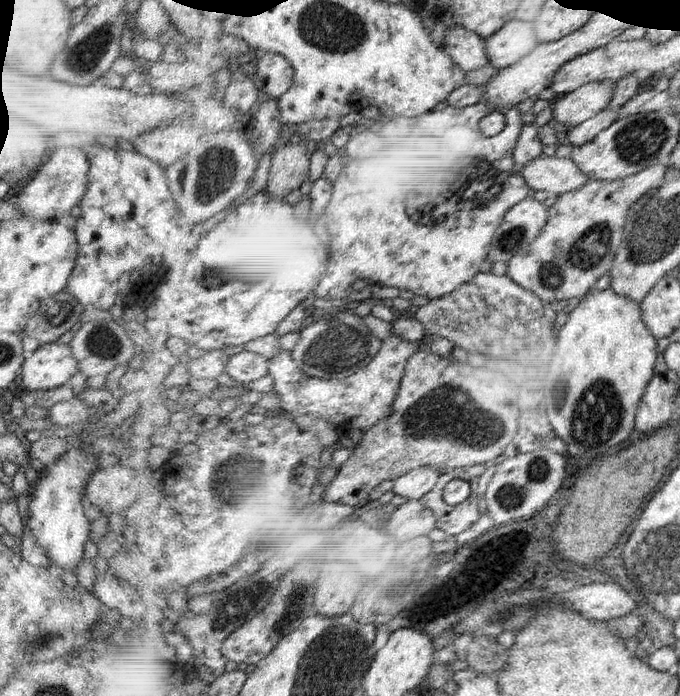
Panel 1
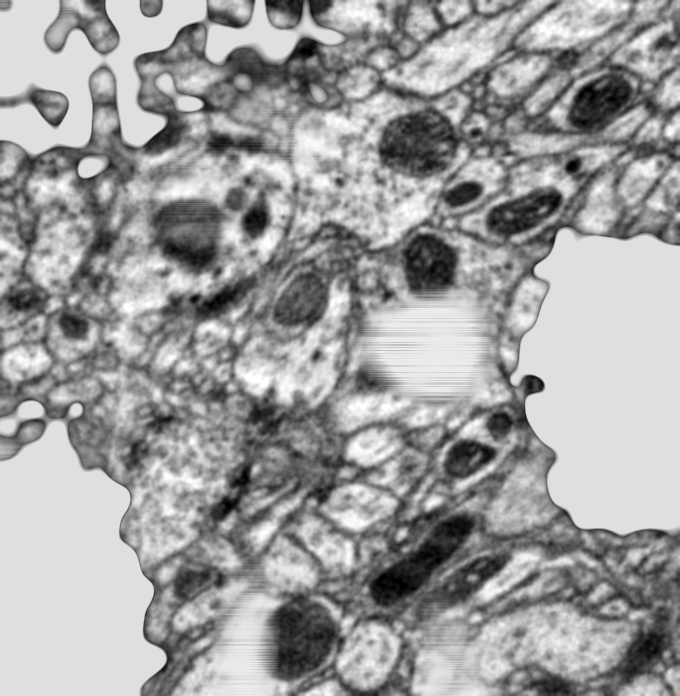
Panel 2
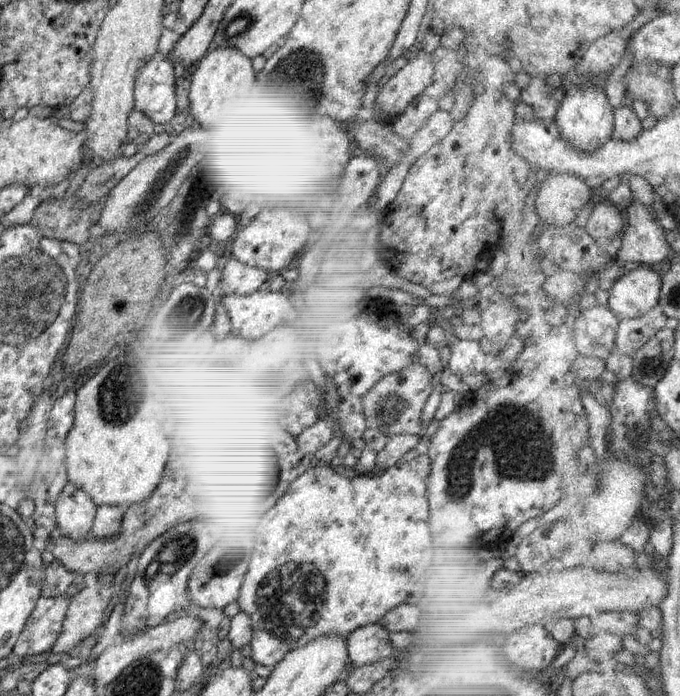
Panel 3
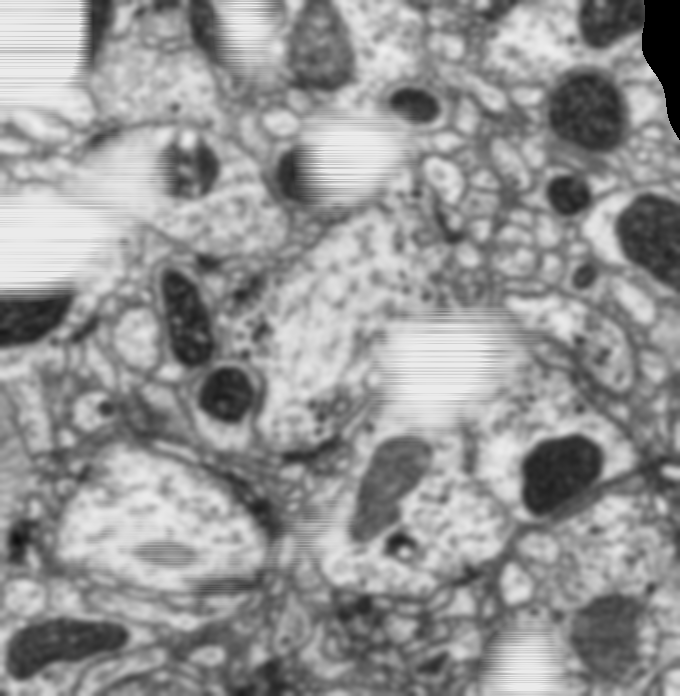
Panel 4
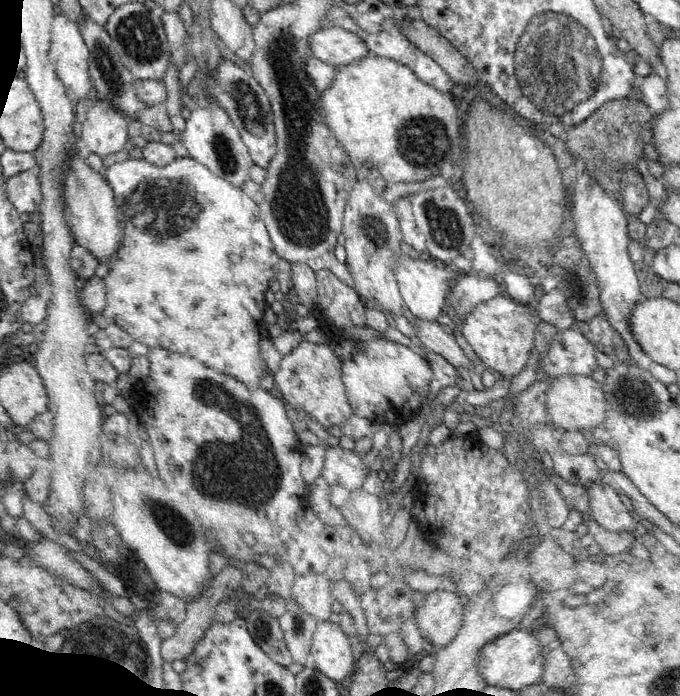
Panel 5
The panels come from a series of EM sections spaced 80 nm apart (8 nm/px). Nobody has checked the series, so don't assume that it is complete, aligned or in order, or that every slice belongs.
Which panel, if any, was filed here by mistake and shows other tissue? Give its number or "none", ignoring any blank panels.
4

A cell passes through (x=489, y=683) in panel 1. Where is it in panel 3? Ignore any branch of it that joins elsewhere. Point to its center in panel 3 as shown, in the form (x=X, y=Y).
(x=153, y=93)

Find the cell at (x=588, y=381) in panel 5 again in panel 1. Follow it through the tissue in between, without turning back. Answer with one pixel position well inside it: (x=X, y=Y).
(x=338, y=590)

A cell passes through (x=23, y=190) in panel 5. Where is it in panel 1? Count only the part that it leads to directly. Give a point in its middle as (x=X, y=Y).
(x=466, y=48)

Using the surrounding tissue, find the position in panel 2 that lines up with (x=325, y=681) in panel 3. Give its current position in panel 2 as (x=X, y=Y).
(x=407, y=66)

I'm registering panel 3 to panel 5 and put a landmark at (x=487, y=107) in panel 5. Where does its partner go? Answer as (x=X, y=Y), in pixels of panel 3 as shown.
(x=75, y=345)

